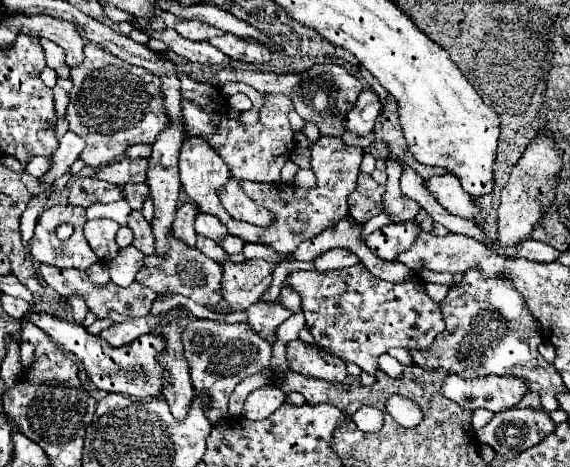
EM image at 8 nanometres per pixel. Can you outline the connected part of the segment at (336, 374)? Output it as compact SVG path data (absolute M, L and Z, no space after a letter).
M296 339L286 345L286 353L288 353L290 371L294 373L334 383L342 383L348 377L346 363L340 361L338 357L332 357L318 345L308 345L302 339Z

